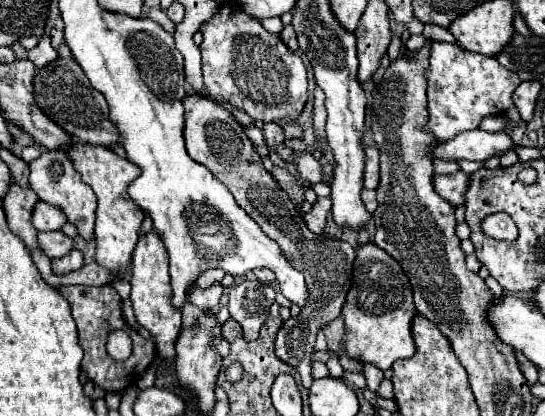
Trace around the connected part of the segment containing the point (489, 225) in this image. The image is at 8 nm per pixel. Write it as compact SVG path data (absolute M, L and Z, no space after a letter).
M492 214L484 220L484 230L488 236L498 240L514 241L518 238L518 228L508 214Z

